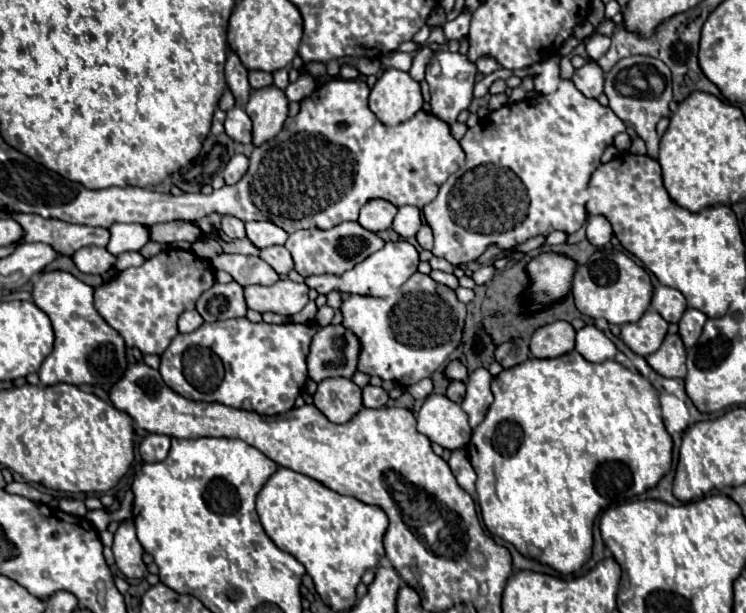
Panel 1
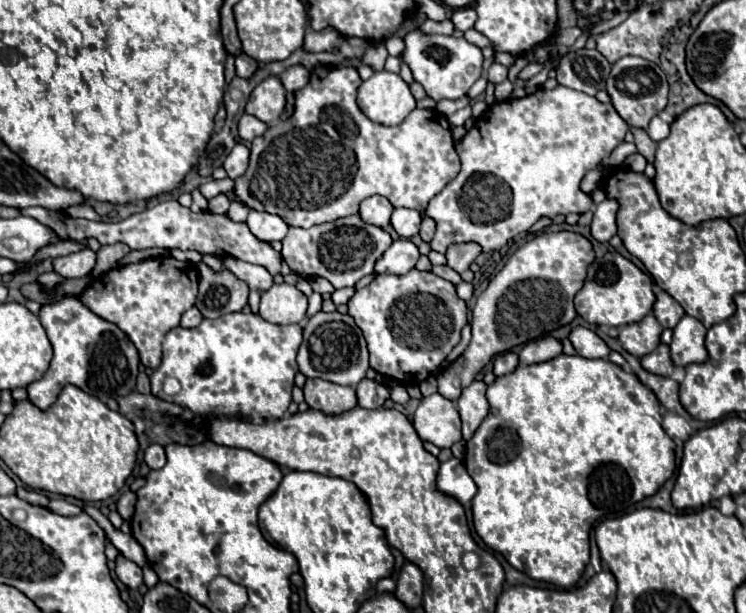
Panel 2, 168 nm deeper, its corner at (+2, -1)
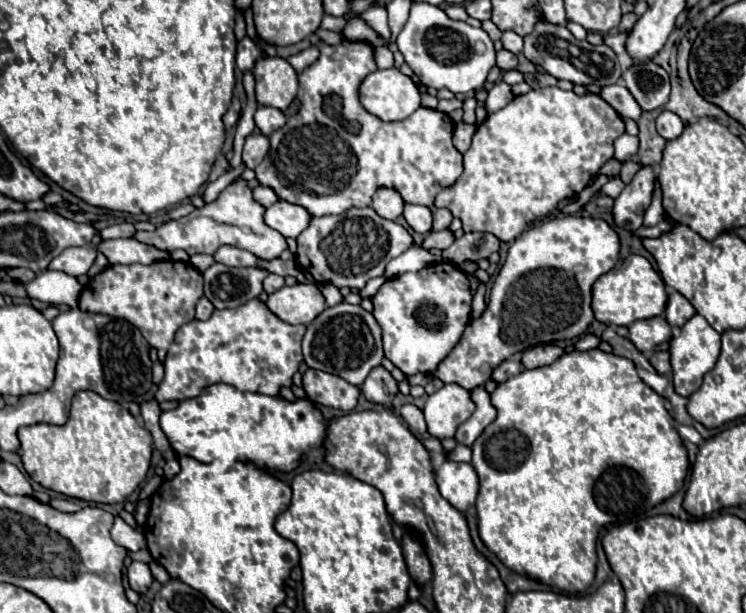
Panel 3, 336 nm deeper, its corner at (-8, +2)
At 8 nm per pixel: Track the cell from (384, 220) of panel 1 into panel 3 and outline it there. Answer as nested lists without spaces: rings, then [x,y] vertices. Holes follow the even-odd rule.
[[[380,188],[376,190],[376,194],[372,196],[372,208],[388,220],[396,220],[398,216],[402,216],[402,208],[404,208],[404,200],[400,198],[400,194],[392,188]]]

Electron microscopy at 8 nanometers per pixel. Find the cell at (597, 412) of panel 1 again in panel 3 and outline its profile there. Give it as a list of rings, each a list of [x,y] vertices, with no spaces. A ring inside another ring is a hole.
[[[598,348],[586,350],[586,352],[574,350],[568,354],[562,354],[550,366],[540,366],[534,370],[524,368],[518,376],[512,376],[506,382],[498,384],[496,390],[490,394],[490,398],[498,410],[498,418],[472,444],[472,466],[480,478],[480,492],[478,492],[478,500],[476,500],[480,538],[494,554],[498,554],[498,558],[510,570],[530,576],[534,580],[540,580],[548,586],[556,586],[556,588],[570,592],[570,594],[584,592],[594,580],[596,540],[598,540],[600,530],[606,524],[624,524],[624,522],[642,518],[650,508],[654,508],[662,500],[676,494],[684,484],[690,462],[688,462],[688,454],[682,444],[682,438],[678,436],[678,432],[674,428],[674,418],[670,416],[670,412],[664,406],[666,400],[640,380],[638,372],[634,368],[634,362],[630,362],[628,358],[620,358],[616,354],[606,354]]]

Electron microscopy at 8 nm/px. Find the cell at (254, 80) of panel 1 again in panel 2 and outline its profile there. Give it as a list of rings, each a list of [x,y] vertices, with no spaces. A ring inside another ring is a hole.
[[[240,53],[240,55],[236,57],[236,75],[238,75],[238,77],[250,79],[256,69],[258,69],[258,63],[256,63],[252,57],[248,57],[246,53]]]

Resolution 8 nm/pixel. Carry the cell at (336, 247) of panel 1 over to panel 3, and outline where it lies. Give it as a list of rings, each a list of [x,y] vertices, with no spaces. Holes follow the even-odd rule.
[[[352,208],[340,216],[312,218],[296,240],[296,260],[304,272],[308,270],[320,284],[334,284],[336,288],[348,286],[354,290],[364,288],[370,278],[382,276],[386,264],[414,244],[406,228],[378,216],[372,208]]]

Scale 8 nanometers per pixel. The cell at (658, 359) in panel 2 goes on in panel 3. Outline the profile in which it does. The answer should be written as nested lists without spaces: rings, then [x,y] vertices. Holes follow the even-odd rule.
[[[658,350],[650,356],[650,364],[660,372],[660,374],[668,374],[672,370],[670,366],[670,354],[666,350]]]

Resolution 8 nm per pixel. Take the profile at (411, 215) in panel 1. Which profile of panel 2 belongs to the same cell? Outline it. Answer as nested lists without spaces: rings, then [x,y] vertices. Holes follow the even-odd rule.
[[[394,209],[392,213],[392,227],[400,237],[406,237],[406,239],[418,233],[420,221],[422,221],[422,215],[414,209]]]

